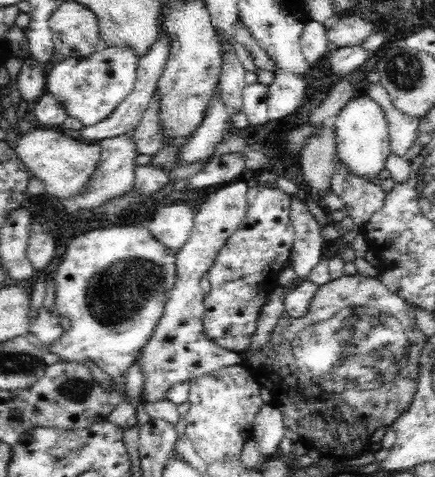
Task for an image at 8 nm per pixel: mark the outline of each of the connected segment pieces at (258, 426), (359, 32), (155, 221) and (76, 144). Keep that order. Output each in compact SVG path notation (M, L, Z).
M262 403L256 413L252 428L253 438L257 440L257 449L264 460L272 460L278 452L278 444L287 430L282 411L272 403Z
M345 13L328 29L328 52L339 48L361 45L374 32L375 26L362 16L348 16Z
M185 201L162 206L146 226L150 233L175 256L184 248L194 227L196 210Z
M33 127L30 131L18 135L15 152L29 168L31 176L36 176L44 183L45 192L57 199L76 196L90 182L100 160L99 142L78 141L67 135L63 128Z

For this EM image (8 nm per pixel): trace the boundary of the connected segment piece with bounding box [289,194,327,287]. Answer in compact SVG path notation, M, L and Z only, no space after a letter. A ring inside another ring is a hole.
M290 194L290 219L295 227L296 239L290 256L289 268L295 273L294 287L306 280L327 251L321 227L310 214L306 204Z

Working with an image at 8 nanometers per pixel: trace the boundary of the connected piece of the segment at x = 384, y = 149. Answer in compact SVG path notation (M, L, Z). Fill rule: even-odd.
M366 93L348 101L331 122L334 125L337 158L350 174L363 176L368 180L379 180L380 170L384 170L386 158L390 156L390 137L388 121L384 111Z

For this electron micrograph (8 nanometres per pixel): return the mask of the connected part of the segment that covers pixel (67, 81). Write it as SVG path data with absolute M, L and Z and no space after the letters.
M124 45L123 47L104 47L90 53L87 57L68 55L53 61L46 75L45 90L58 102L63 104L70 118L80 120L83 126L98 124L106 120L107 116L134 90L139 60L134 48Z

